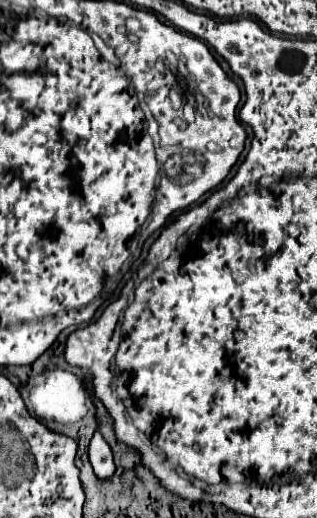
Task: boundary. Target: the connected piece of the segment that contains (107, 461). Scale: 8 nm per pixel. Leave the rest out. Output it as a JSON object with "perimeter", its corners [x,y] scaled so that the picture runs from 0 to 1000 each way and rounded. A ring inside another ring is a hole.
{"perimeter":[[[315,834],[297,838],[284,865],[278,865],[278,876],[284,876],[284,896],[290,896],[309,923],[347,923],[360,915],[353,869]]]}

